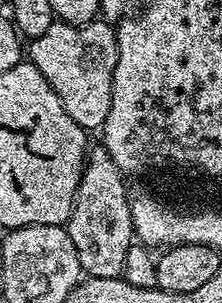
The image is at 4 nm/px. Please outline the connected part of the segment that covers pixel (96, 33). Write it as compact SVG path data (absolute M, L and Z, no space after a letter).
M53 20L42 36L26 46L27 61L33 62L54 88L62 108L86 132L99 131L110 116L110 96L114 92L114 68L118 64L116 26L108 20L93 20L84 26Z

